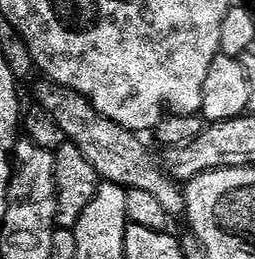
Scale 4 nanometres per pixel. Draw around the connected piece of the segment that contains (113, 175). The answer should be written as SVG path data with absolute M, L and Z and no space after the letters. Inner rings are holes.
M42 81L35 87L34 102L44 107L50 115L61 125L67 142L75 143L81 154L88 159L89 165L97 169L100 180L104 183L116 183L127 188L145 189L153 193L157 201L165 208L165 213L179 217L187 210L187 196L177 186L174 179L163 170L157 155L154 155L136 132L117 125L117 121L109 121L81 93L69 89L65 85L57 85L50 81Z

